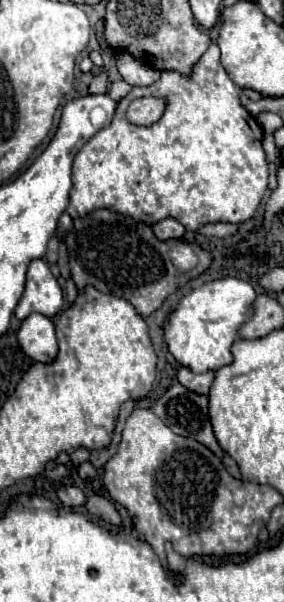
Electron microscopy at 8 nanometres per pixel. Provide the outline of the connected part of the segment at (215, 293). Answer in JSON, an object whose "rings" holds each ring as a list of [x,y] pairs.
{"rings":[[[220,278],[192,288],[178,300],[176,308],[168,312],[162,324],[168,352],[182,366],[196,370],[196,374],[202,374],[204,370],[216,372],[218,368],[232,364],[230,348],[238,336],[240,326],[252,316],[254,298],[254,288],[238,278]]]}

